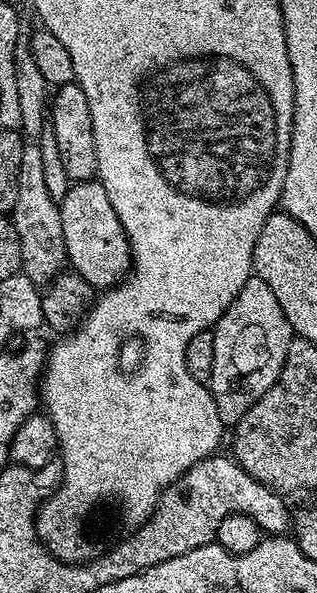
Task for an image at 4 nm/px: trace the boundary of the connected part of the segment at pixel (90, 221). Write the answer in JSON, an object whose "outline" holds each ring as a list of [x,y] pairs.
{"outline":[[[97,179],[71,183],[68,194],[60,202],[60,218],[69,267],[96,290],[109,290],[121,284],[132,268],[130,243],[102,183]]]}

